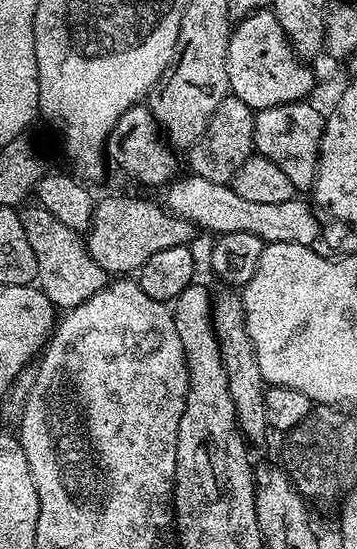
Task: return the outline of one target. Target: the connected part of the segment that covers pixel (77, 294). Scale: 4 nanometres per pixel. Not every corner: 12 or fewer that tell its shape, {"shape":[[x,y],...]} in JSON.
{"shape":[[40,207],[20,213],[36,284],[62,311],[106,288],[79,233]]}

